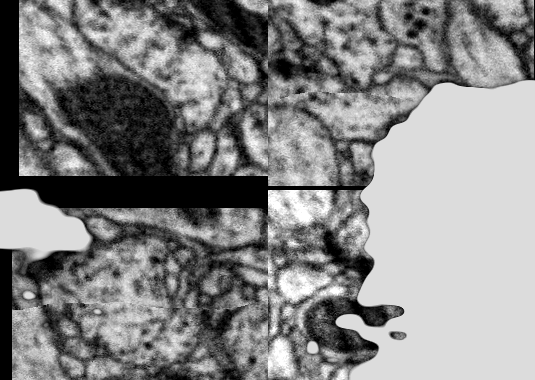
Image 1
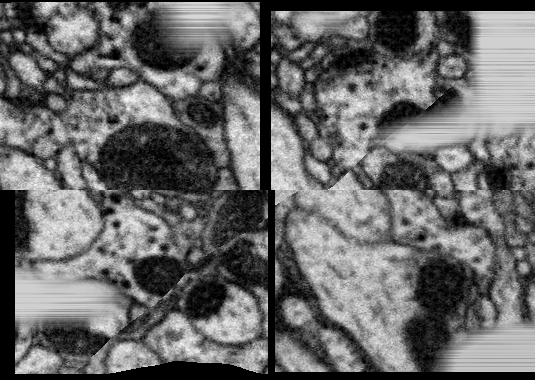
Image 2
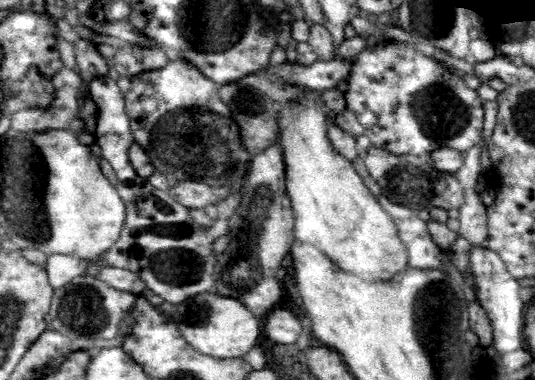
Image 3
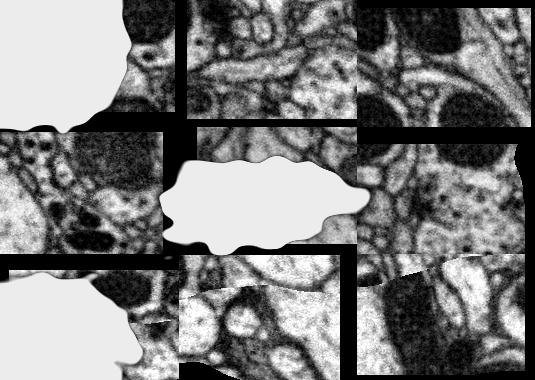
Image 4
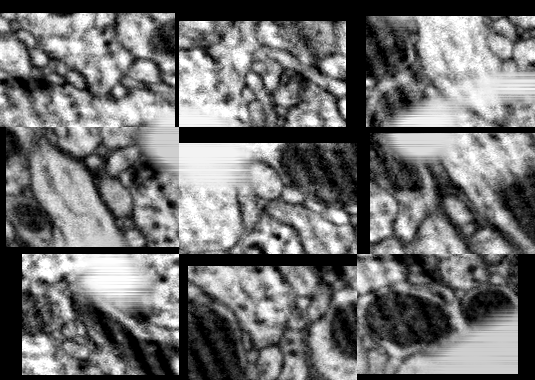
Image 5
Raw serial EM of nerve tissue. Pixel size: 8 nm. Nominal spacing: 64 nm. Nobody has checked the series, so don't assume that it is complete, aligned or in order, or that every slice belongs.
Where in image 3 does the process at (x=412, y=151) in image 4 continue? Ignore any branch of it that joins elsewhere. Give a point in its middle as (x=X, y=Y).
(x=473, y=215)

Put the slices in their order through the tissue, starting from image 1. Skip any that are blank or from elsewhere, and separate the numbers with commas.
1, 5, 2, 3, 4

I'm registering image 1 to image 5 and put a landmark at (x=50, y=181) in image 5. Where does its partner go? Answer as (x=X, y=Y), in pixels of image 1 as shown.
(x=475, y=58)

